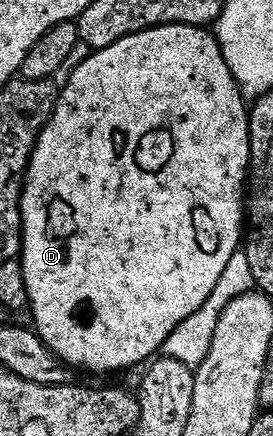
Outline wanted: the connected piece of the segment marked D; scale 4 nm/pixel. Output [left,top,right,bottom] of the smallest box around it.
[19,25,249,373]

